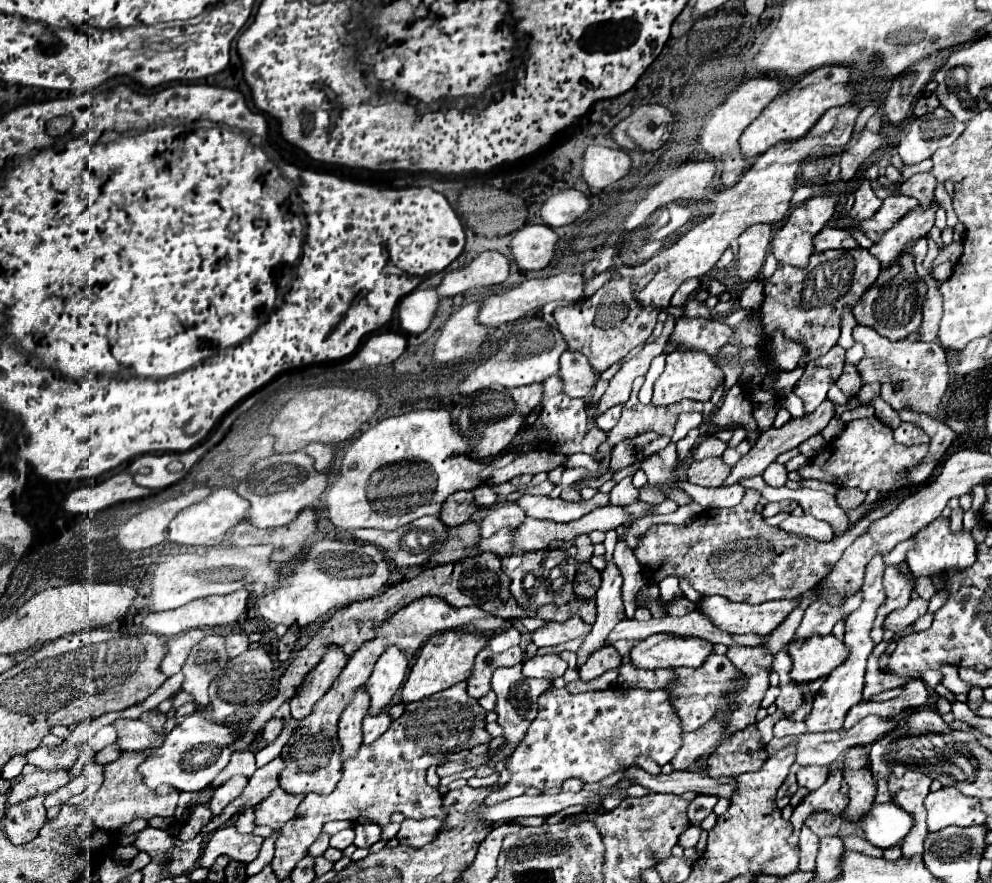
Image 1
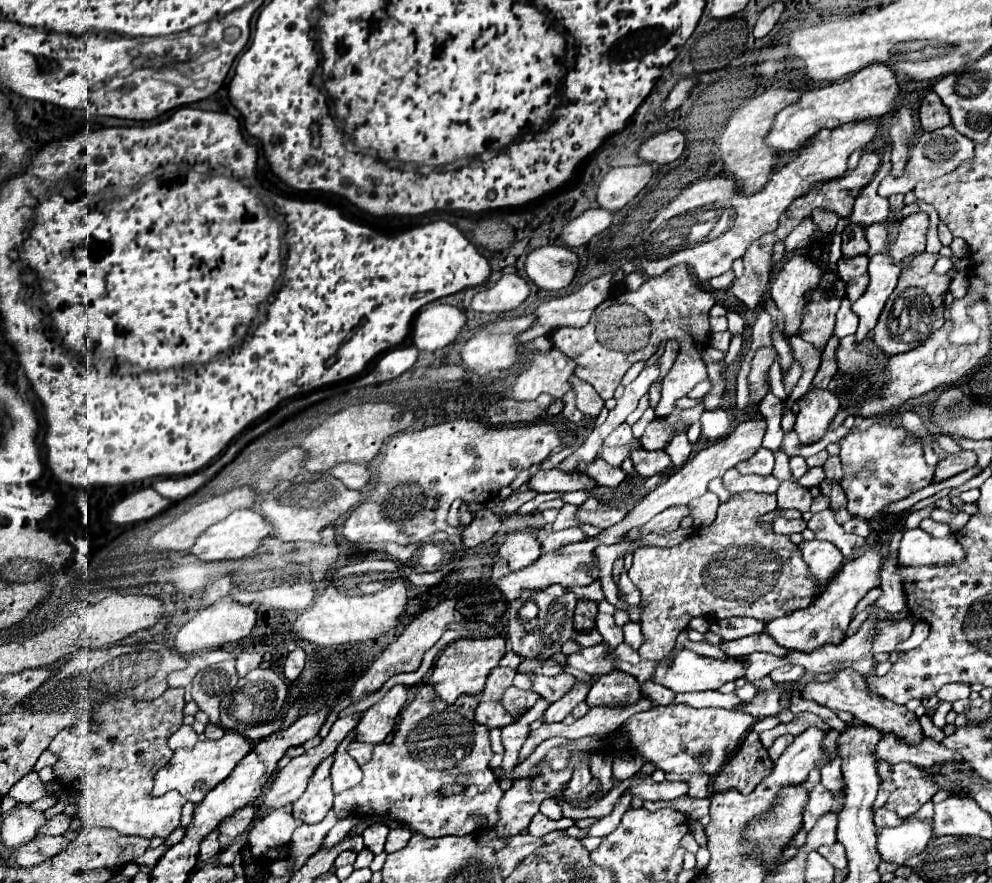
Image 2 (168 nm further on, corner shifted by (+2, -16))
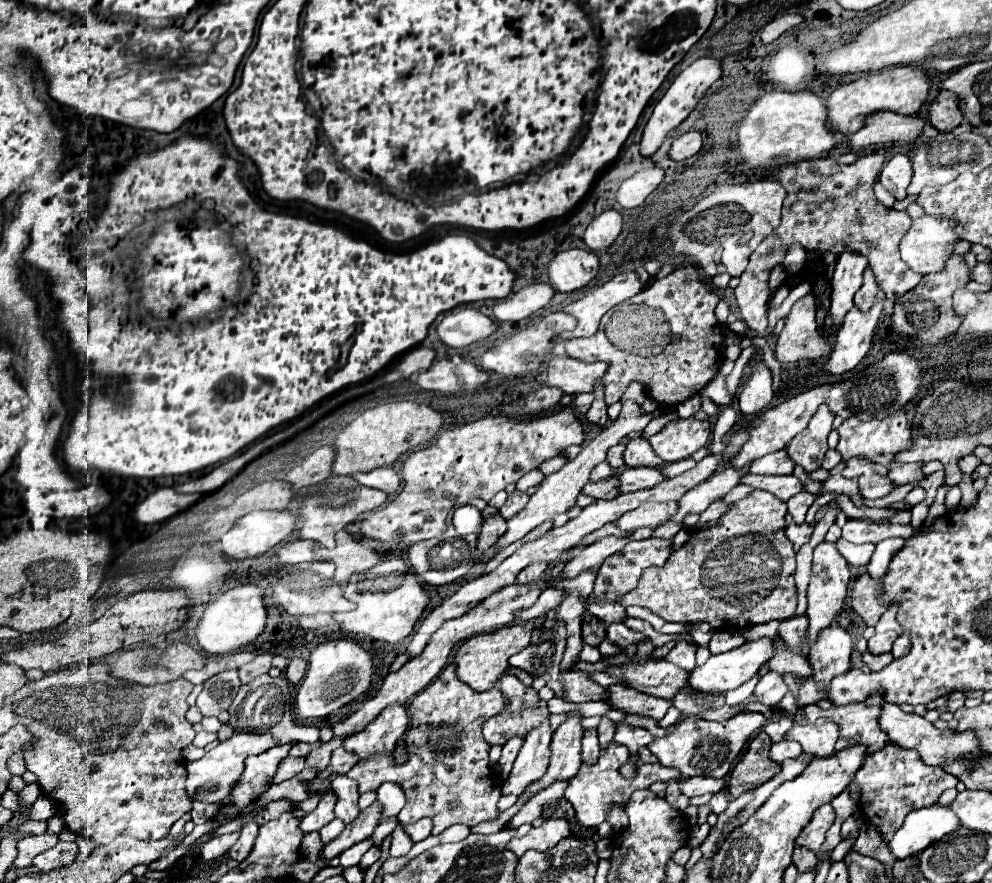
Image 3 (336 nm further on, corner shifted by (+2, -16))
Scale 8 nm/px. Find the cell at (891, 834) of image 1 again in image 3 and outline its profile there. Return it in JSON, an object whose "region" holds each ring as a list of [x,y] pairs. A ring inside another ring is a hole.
{"region":[[[933,804],[927,808],[919,808],[909,812],[903,826],[889,842],[889,850],[897,860],[911,858],[957,828],[957,816],[949,806],[943,808],[939,804]]]}

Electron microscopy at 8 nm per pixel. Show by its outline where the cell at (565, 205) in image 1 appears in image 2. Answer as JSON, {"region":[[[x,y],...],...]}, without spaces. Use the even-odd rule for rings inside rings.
{"region":[[[591,208],[587,212],[583,212],[581,216],[577,216],[575,220],[571,220],[561,234],[561,240],[565,242],[565,246],[569,248],[577,248],[587,244],[593,236],[601,234],[603,230],[607,230],[613,222],[613,212],[605,210],[605,208]]]}

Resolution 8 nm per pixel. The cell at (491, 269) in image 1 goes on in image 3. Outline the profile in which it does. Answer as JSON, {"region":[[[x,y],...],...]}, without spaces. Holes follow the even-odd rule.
{"region":[[[549,284],[523,286],[519,292],[513,292],[507,298],[497,300],[493,306],[493,314],[501,322],[517,322],[545,308],[553,298],[553,294],[555,290]]]}

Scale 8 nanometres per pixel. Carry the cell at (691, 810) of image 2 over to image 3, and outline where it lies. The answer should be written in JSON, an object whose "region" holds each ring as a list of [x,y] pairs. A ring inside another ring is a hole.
{"region":[[[717,792],[711,800],[709,800],[709,808],[715,814],[721,814],[725,810],[725,804],[729,804],[729,796],[725,792]]]}

